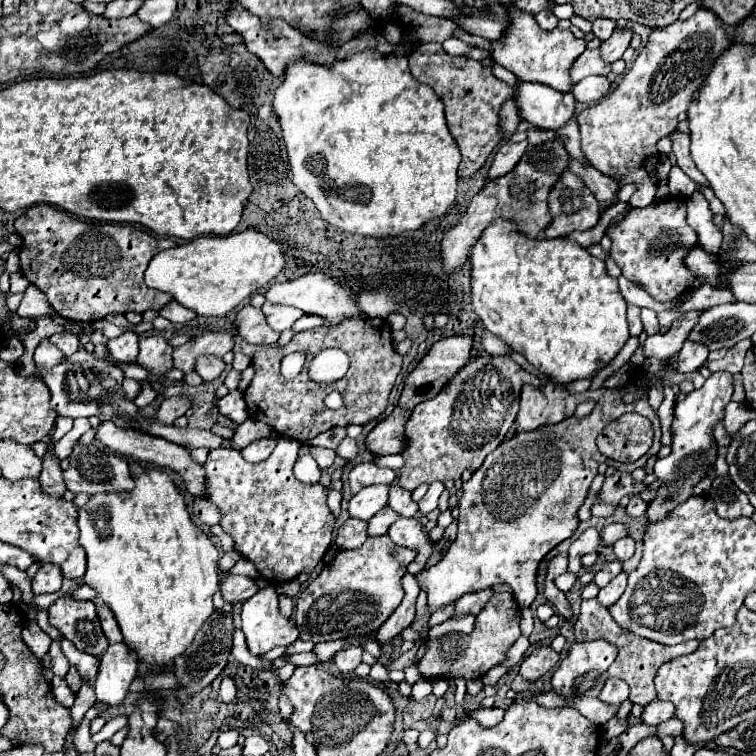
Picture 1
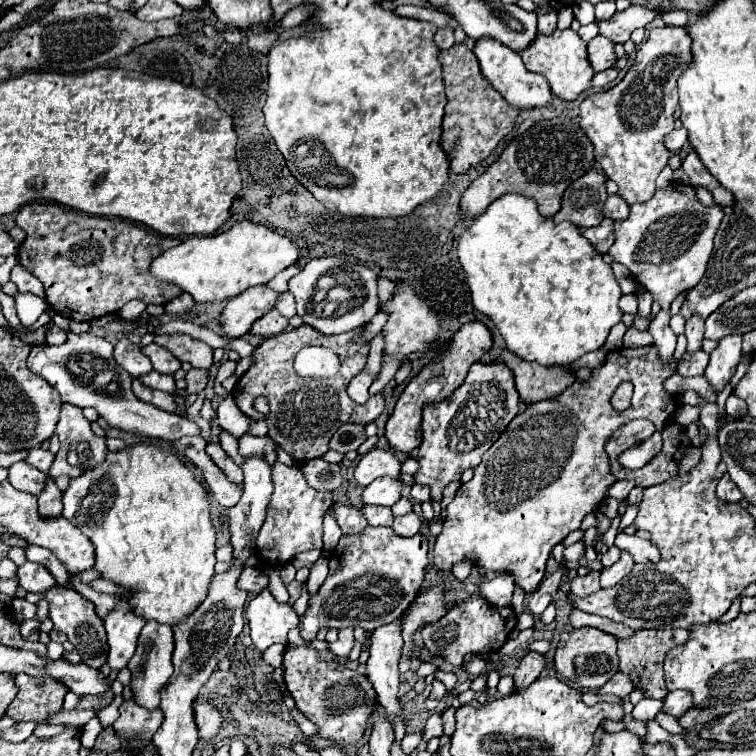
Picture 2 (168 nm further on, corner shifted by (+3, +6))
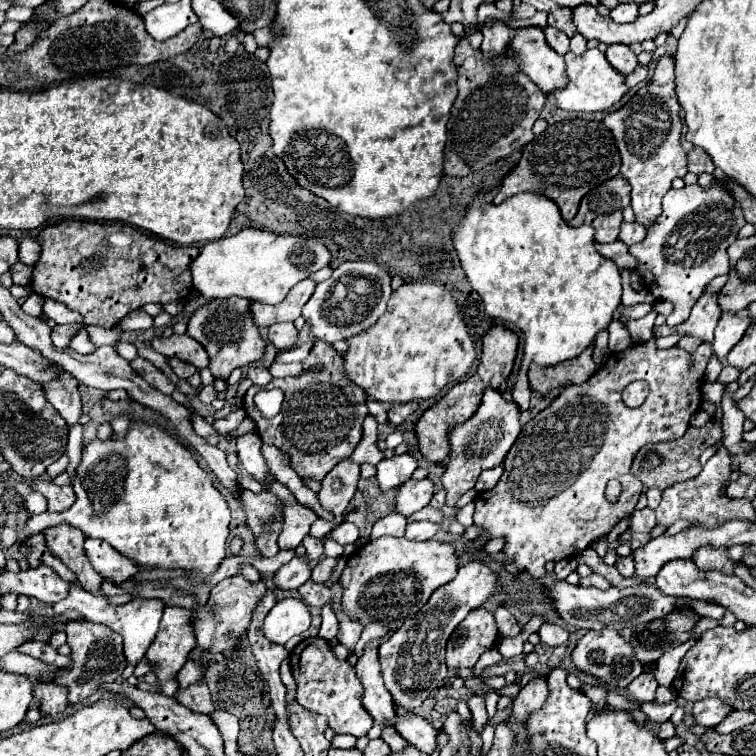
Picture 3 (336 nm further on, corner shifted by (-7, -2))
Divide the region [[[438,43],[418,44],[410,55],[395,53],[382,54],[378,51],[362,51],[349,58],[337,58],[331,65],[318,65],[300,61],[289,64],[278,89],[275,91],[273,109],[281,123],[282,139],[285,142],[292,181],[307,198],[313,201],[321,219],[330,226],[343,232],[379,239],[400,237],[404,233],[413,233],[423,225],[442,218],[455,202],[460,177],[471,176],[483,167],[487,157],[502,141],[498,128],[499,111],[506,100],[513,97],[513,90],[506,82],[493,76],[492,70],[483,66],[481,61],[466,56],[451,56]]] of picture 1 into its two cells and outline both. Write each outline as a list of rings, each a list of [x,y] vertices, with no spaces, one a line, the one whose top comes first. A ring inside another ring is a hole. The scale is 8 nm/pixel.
[[[426,43],[413,47],[412,53],[407,56],[408,66],[413,78],[431,86],[431,89],[435,91],[435,94],[443,102],[449,133],[451,133],[460,148],[461,160],[458,176],[467,177],[480,170],[483,164],[486,163],[487,157],[501,143],[502,134],[500,134],[500,129],[498,128],[498,114],[503,103],[511,99],[514,94],[511,86],[493,76],[492,70],[483,66],[481,61],[466,56],[451,56],[445,52],[441,45],[438,43]]]
[[[362,51],[349,58],[337,58],[331,65],[318,65],[313,62],[300,61],[289,64],[282,82],[275,91],[273,109],[281,123],[282,139],[285,142],[292,181],[307,198],[313,201],[321,219],[330,226],[343,232],[379,239],[400,237],[404,233],[413,233],[423,225],[442,218],[455,202],[458,190],[458,168],[461,160],[460,148],[455,142],[446,123],[444,104],[428,84],[413,78],[408,66],[408,57],[395,53],[382,54],[378,51]]]

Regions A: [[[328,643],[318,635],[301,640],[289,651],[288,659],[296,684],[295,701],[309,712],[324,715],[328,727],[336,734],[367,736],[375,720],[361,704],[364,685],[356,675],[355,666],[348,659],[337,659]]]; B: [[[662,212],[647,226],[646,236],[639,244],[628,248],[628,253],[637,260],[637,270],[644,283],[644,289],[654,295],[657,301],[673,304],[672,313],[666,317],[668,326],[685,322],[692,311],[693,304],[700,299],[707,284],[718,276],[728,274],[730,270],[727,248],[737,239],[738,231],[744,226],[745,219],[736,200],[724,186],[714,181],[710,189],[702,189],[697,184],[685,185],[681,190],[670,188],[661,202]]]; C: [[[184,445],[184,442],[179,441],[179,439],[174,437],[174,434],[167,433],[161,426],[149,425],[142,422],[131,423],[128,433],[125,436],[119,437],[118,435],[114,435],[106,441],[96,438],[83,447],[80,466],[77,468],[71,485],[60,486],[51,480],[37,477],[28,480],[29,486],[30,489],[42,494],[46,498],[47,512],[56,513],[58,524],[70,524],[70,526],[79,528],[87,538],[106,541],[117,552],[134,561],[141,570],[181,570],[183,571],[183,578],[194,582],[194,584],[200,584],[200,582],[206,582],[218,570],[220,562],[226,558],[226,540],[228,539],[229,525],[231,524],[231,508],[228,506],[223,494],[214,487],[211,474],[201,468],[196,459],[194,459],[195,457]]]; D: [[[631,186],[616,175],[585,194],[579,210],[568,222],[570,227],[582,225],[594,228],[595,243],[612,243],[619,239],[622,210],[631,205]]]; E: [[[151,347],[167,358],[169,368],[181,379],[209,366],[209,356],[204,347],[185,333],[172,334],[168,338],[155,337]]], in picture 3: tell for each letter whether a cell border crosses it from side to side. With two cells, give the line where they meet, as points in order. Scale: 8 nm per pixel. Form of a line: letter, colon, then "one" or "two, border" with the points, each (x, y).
A: one
B: one
C: two, border (72, 485), (75, 500), (68, 507), (56, 513)
D: one
E: two, border (167, 358), (172, 356), (182, 361), (187, 361), (197, 370)

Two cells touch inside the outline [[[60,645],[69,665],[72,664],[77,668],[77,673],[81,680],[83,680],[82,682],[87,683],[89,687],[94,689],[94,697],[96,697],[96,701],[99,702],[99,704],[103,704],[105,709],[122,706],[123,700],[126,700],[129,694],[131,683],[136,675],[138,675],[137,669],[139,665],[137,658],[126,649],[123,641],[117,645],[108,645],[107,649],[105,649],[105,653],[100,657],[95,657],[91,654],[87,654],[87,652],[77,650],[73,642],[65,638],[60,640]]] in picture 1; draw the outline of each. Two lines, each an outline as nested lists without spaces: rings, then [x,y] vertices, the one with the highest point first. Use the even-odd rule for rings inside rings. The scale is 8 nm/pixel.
[[[62,638],[60,640],[61,650],[66,660],[68,660],[69,665],[75,666],[77,668],[77,673],[79,674],[83,683],[87,683],[89,687],[95,689],[95,683],[97,681],[97,674],[100,669],[101,659],[100,657],[92,656],[77,650],[77,647],[73,645],[73,642]]]
[[[123,641],[108,645],[100,656],[101,664],[95,683],[94,697],[105,709],[122,706],[138,669],[138,660],[126,649]]]

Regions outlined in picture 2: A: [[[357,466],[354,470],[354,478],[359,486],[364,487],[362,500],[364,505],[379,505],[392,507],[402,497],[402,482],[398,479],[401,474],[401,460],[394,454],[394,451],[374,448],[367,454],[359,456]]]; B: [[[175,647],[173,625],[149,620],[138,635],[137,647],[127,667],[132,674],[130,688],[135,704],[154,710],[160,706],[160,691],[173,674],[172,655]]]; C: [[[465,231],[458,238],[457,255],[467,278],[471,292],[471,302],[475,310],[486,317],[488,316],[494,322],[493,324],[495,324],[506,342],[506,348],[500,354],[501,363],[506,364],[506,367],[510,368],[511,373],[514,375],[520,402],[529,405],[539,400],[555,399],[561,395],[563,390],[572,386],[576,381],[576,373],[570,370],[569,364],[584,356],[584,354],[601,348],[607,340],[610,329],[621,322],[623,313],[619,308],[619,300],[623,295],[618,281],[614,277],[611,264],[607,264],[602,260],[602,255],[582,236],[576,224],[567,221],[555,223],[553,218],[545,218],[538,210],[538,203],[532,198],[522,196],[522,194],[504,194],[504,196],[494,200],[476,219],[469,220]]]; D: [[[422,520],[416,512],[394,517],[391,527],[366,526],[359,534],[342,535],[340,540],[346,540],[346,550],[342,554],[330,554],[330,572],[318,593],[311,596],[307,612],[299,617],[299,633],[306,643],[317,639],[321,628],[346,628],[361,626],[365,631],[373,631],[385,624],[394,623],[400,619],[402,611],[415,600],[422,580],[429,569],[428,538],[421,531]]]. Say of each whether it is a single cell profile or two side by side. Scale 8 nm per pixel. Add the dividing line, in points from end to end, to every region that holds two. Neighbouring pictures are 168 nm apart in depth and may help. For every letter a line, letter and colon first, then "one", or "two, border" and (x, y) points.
A: two, border (397, 479), (381, 476), (364, 487)
B: one
C: two, border (505, 349), (523, 359), (543, 365), (568, 365)
D: two, border (390, 527), (403, 536), (420, 532)

